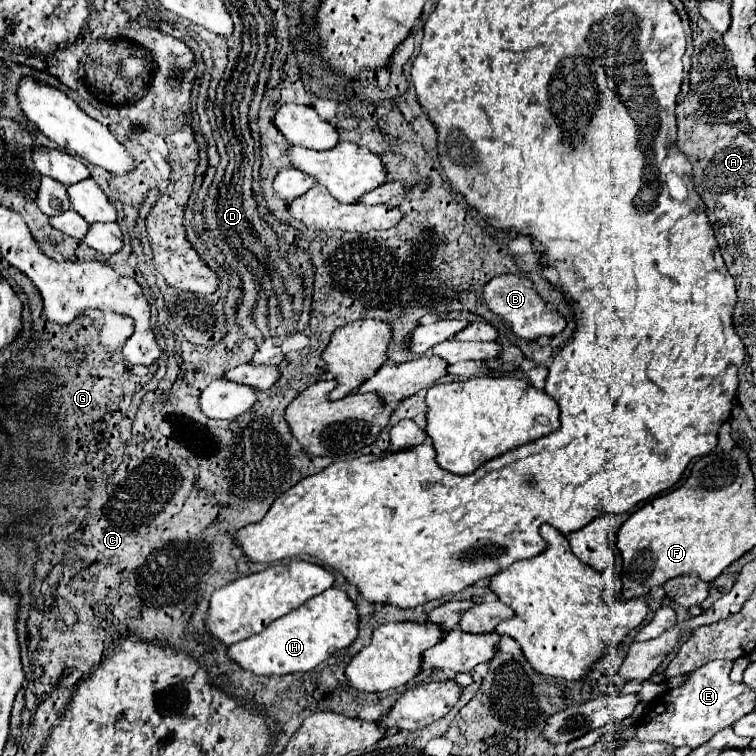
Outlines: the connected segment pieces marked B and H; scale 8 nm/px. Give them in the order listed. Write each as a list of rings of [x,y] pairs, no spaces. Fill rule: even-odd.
[[[503,274],[493,278],[485,286],[485,302],[491,312],[501,316],[505,322],[511,324],[511,330],[519,338],[537,340],[541,336],[557,336],[565,328],[565,316],[559,310],[549,310],[545,300],[539,296],[535,284],[519,274]]]
[[[329,588],[317,598],[307,600],[297,612],[289,612],[281,620],[275,620],[263,632],[241,640],[229,648],[229,658],[235,660],[243,670],[283,676],[293,672],[309,672],[325,662],[335,652],[351,646],[359,634],[359,612],[349,594],[341,588]]]

